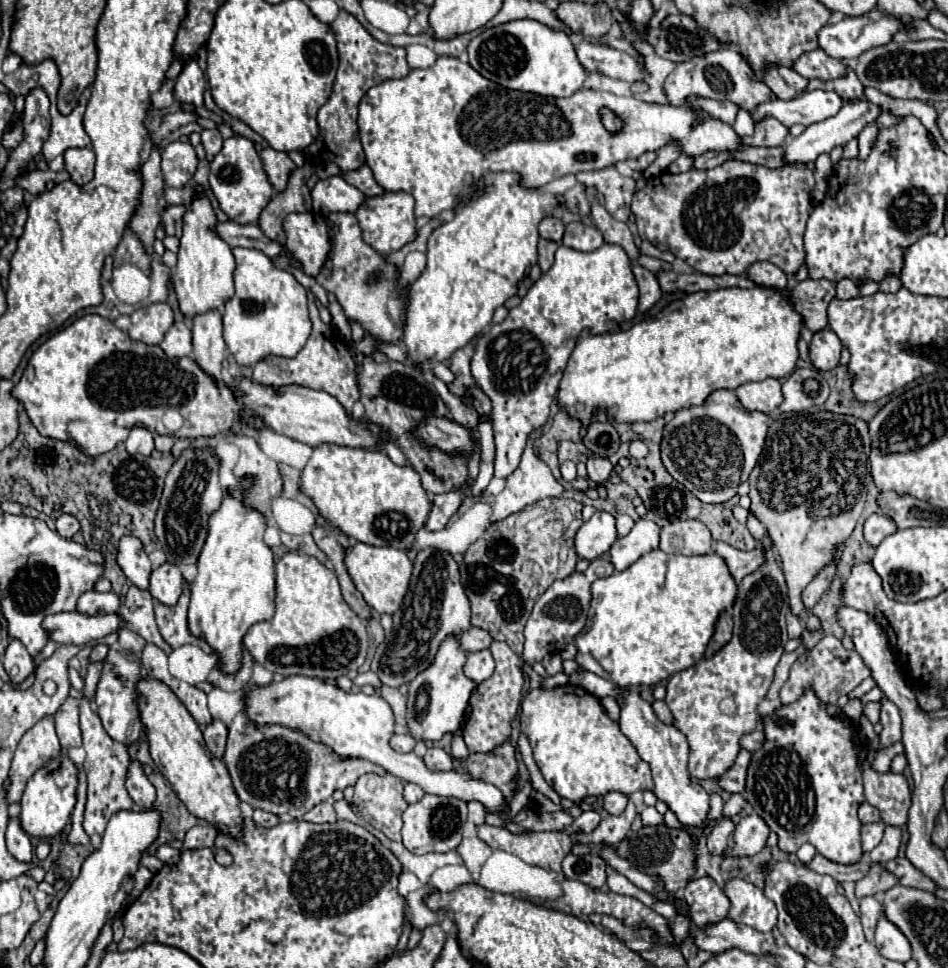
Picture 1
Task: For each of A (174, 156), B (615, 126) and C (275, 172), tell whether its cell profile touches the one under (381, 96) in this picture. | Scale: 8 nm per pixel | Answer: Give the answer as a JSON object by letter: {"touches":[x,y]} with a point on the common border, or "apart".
{"A":"apart","B":{"touches":[616,116]},"C":"apart"}

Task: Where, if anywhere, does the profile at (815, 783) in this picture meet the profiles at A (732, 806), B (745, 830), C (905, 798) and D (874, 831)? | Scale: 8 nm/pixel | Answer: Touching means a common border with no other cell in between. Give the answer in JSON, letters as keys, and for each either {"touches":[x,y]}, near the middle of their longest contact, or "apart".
{"A":{"touches":[744,798]},"B":{"touches":[763,820]},"C":{"touches":[862,786]},"D":{"touches":[860,840]}}

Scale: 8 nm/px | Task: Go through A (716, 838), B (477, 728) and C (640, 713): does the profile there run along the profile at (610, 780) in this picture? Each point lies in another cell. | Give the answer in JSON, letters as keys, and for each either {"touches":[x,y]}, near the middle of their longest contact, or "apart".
{"A":"apart","B":{"touches":[522,699]},"C":{"touches":[637,754]}}

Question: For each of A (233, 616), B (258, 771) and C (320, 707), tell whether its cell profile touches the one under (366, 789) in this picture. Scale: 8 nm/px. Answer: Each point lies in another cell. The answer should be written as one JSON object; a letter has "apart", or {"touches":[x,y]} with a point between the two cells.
{"A":"apart","B":{"touches":[368,773]},"C":{"touches":[396,776]}}

